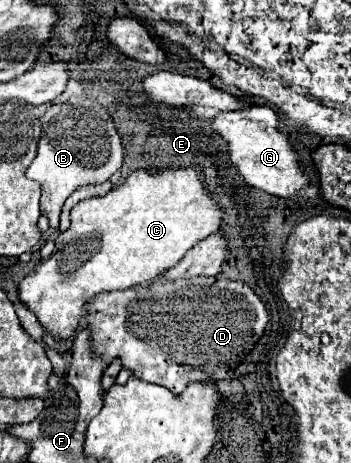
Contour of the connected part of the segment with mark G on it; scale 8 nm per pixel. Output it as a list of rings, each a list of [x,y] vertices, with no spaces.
[[[252,106],[244,110],[218,112],[210,120],[210,130],[216,132],[228,144],[228,156],[246,184],[260,188],[274,196],[294,196],[308,186],[308,178],[300,168],[300,160],[294,154],[288,138],[278,130],[278,114],[270,106]]]

